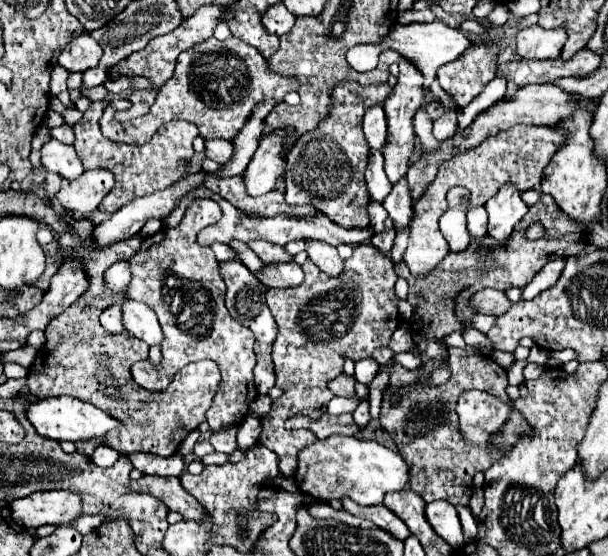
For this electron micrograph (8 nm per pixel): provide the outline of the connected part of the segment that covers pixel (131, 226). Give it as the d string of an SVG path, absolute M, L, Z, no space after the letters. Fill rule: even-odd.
M198 171L198 173L192 173L192 175L184 177L184 179L180 179L178 183L174 183L172 187L168 187L164 191L156 191L156 193L150 193L150 195L144 195L144 197L136 197L134 201L130 201L122 209L118 209L114 215L110 215L108 221L104 221L104 223L94 227L92 239L94 239L96 247L110 247L110 245L114 245L118 241L130 239L132 235L136 235L146 225L148 219L152 219L152 217L156 217L156 219L168 217L178 207L176 203L180 203L180 199L184 195L188 195L190 191L200 189L200 187L204 187L204 171Z

